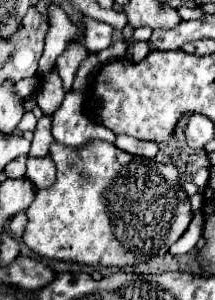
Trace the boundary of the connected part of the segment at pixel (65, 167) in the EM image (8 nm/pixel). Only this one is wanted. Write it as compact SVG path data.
M55 142L51 146L51 158L55 162L55 168L57 168L57 180L51 188L47 190L37 190L35 194L35 200L33 204L27 208L27 228L25 228L25 234L23 234L23 242L39 256L43 258L55 258L55 260L73 260L73 262L79 262L79 264L91 264L91 266L133 266L133 264L141 264L141 262L147 262L149 258L153 256L161 256L161 254L167 254L169 252L169 246L173 242L177 242L183 232L187 230L189 222L193 220L193 210L191 210L191 204L189 204L189 196L185 194L185 190L181 188L181 170L173 164L159 164L155 160L149 160L149 158L139 158L139 156L131 156L123 150L119 150L117 146L113 144L107 144L107 142L89 142L85 148L69 148L69 146L63 146L59 142Z

